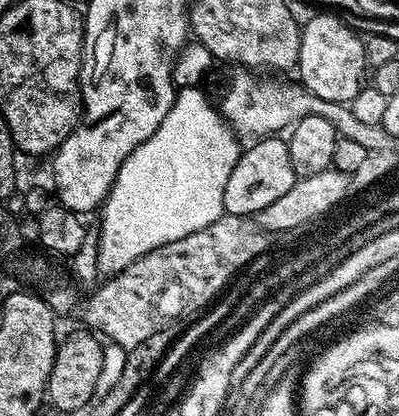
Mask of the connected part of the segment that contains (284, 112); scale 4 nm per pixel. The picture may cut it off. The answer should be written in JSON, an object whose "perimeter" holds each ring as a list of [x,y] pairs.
{"perimeter":[[[243,67],[233,71],[236,72],[229,77],[220,95],[220,103],[218,99],[218,110],[239,136],[250,137],[249,139],[268,137],[280,133],[280,130],[287,130],[293,123],[305,119],[306,116],[320,116],[334,125],[339,138],[355,141],[358,145],[364,144],[367,124],[354,117],[351,106],[324,101],[295,82],[292,84],[272,79],[259,80],[255,72]]]}

